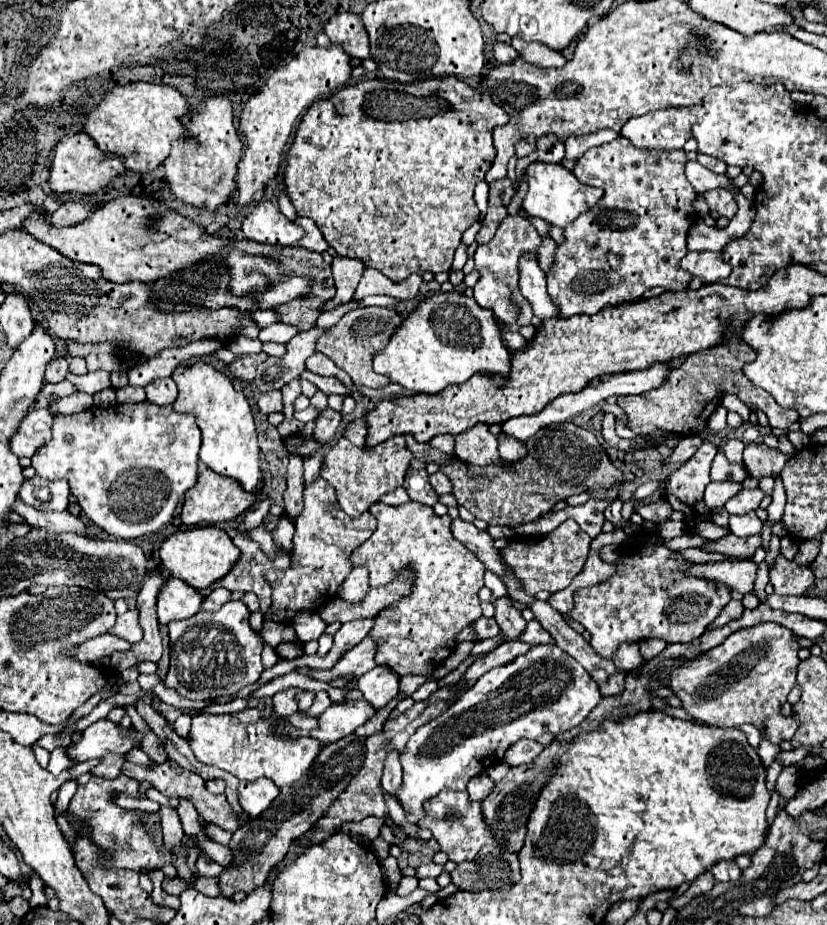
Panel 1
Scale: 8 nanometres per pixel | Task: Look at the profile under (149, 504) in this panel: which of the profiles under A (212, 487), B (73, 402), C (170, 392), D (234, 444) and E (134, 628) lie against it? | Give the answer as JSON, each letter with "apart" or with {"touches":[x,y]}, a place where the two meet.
{"A":{"touches":[190,487]},"B":{"touches":[73,413]},"C":{"touches":[157,404]},"D":{"touches":[196,424]},"E":"apart"}

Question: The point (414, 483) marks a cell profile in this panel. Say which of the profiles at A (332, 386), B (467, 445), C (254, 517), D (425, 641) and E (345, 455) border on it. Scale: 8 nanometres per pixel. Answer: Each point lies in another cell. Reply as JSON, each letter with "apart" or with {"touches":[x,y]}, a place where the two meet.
{"A":"apart","B":"apart","C":"apart","D":{"touches":[421,503]},"E":{"touches":[404,477]}}

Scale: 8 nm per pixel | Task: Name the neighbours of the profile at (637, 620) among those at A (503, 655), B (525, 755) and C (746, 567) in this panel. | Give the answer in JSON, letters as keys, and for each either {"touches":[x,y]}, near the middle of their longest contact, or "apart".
{"A":"apart","B":"apart","C":{"touches":[703,578]}}

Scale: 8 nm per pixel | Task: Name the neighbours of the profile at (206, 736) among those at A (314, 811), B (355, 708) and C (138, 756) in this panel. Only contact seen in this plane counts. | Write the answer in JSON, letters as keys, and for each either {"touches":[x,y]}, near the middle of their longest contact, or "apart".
{"A":{"touches":[305,772]},"B":{"touches":[313,730]},"C":"apart"}

